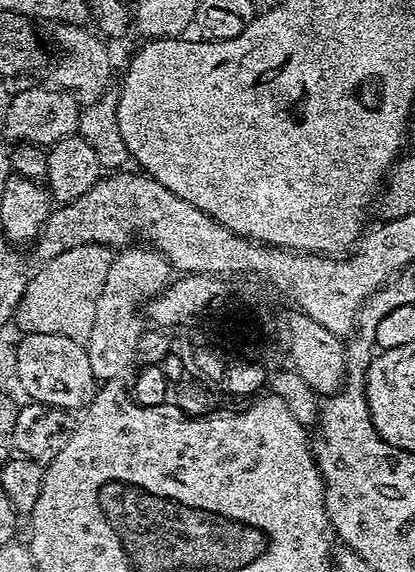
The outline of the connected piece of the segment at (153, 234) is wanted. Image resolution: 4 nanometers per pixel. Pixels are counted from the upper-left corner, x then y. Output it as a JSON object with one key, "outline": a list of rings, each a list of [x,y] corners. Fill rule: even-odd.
{"outline":[[[129,169],[120,173],[106,174],[98,179],[95,185],[91,185],[91,189],[83,193],[83,197],[51,210],[49,219],[31,247],[34,257],[39,261],[38,264],[47,264],[64,251],[85,244],[97,244],[108,249],[126,249],[133,247],[138,241],[143,241],[139,239],[146,239],[144,241],[146,244],[168,255],[170,260],[189,258],[193,255],[193,211],[196,206],[183,201],[183,197],[171,193],[171,189],[167,189],[158,179],[152,179],[144,173],[136,174],[132,175]]]}

